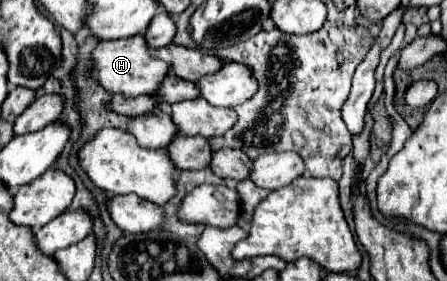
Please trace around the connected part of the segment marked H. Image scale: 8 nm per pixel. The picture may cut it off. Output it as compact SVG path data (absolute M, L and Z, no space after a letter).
M135 35L129 39L117 39L117 41L99 41L99 45L91 53L91 61L93 61L93 67L91 67L93 79L105 91L119 93L123 97L139 97L139 95L153 93L169 71L169 65L165 61L153 59L149 55L143 35Z

